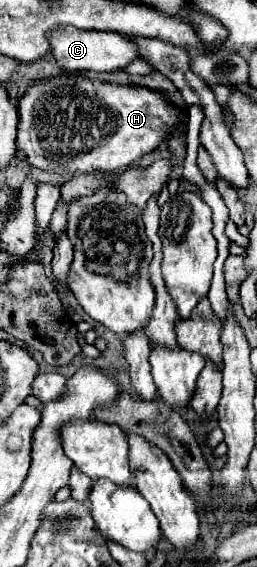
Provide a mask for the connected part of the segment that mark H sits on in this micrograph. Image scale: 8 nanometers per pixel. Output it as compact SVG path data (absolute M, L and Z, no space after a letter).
M80 74L40 78L18 102L16 154L44 172L112 172L152 152L172 128L182 124L182 118L184 114L164 94L142 86L120 86Z

